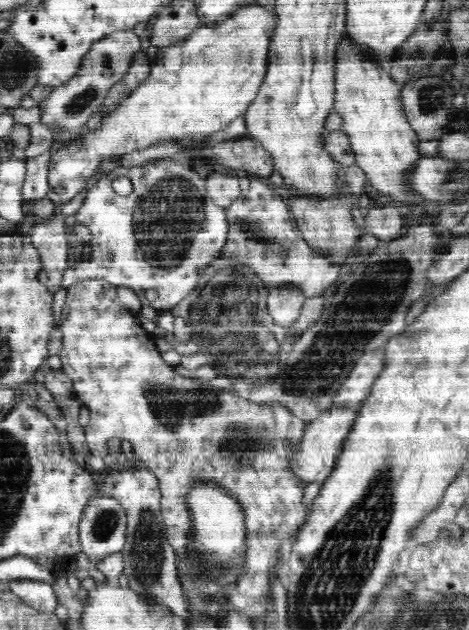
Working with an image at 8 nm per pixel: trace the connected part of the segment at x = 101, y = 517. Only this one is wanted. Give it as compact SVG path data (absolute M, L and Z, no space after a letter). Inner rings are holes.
M95 496L83 511L80 523L81 551L95 567L110 553L121 552L126 543L127 518L121 503L113 497Z

